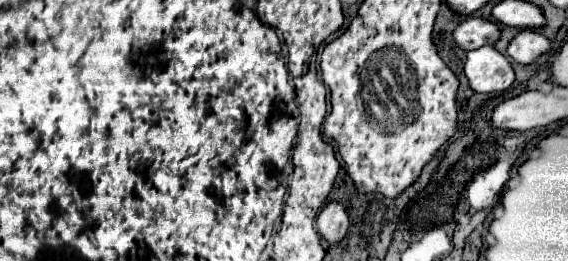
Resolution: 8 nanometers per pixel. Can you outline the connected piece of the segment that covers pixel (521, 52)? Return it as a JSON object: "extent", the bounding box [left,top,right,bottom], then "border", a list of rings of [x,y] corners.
{"extent":[507,30,551,64],"border":[[[519,30],[507,46],[507,54],[519,64],[531,64],[541,54],[549,52],[551,44],[539,30]]]}

